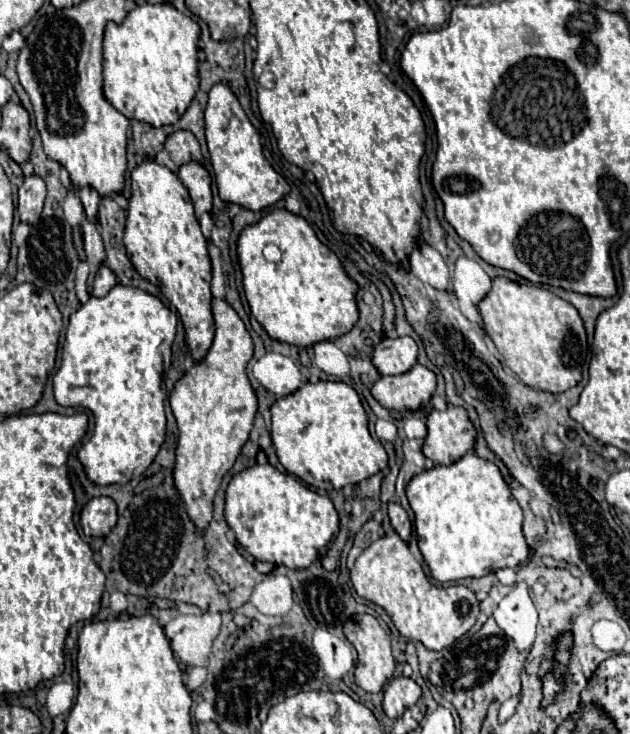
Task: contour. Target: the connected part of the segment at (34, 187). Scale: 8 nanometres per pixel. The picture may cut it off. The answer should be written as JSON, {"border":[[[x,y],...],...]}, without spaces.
{"border":[[[32,174],[18,188],[18,212],[20,220],[26,224],[34,224],[42,214],[42,204],[46,198],[46,184],[40,176]]]}

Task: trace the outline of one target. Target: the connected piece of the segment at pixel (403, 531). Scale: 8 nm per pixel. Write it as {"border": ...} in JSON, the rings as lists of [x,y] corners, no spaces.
{"border":[[[390,502],[388,504],[388,518],[390,518],[394,530],[400,534],[400,538],[408,542],[408,538],[412,534],[412,524],[410,524],[410,518],[408,518],[406,510],[398,502]]]}

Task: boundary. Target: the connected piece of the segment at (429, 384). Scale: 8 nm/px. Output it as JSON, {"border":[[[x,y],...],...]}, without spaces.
{"border":[[[414,364],[408,372],[398,376],[380,376],[380,380],[372,386],[372,396],[378,404],[390,410],[418,410],[420,406],[430,402],[430,396],[436,390],[436,374],[424,368],[422,364]]]}

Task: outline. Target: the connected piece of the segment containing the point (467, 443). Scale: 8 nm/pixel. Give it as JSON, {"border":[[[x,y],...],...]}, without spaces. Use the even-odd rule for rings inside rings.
{"border":[[[450,404],[446,410],[432,410],[426,426],[428,436],[422,452],[434,464],[454,464],[474,446],[476,430],[464,408]]]}

